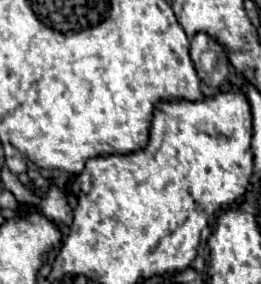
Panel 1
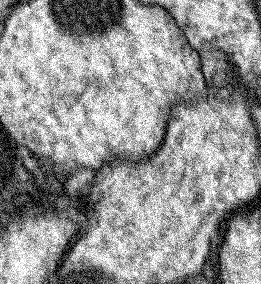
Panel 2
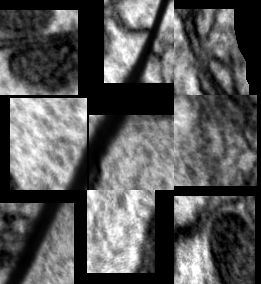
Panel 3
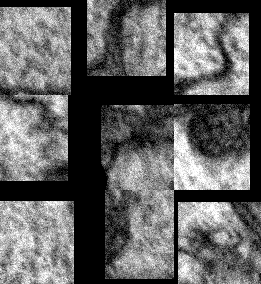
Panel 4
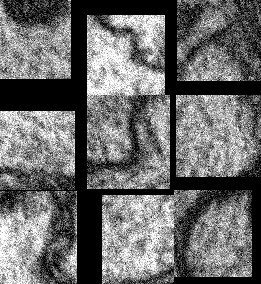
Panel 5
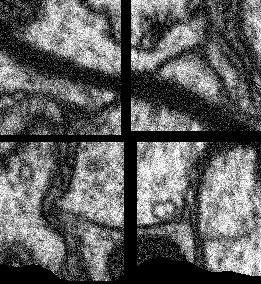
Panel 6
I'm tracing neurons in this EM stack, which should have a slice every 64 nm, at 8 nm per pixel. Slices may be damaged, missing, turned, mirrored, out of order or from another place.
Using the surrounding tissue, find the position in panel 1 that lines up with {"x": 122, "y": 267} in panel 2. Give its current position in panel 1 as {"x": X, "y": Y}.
{"x": 114, "y": 261}

